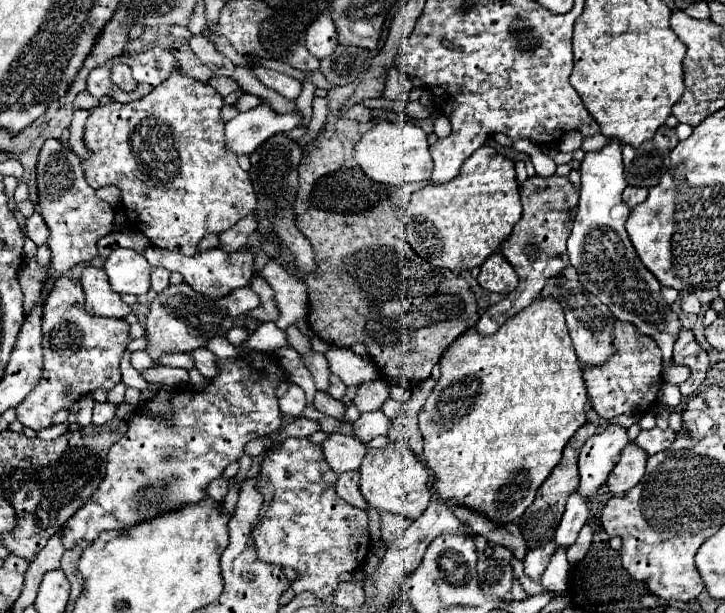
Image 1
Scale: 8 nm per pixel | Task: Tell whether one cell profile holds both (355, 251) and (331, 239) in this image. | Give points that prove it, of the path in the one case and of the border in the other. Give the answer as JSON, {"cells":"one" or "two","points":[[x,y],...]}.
{"cells":"one","points":[[342,245]]}

